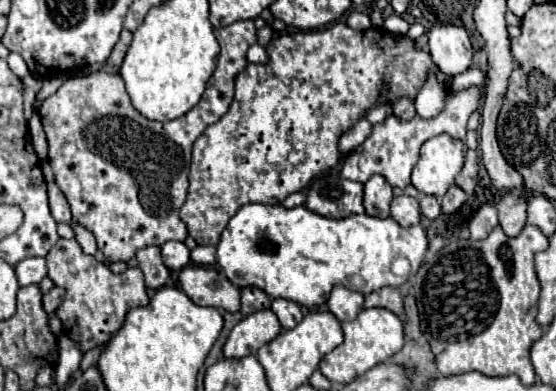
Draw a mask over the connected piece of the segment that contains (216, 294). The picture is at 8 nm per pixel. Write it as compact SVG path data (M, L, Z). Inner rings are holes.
M190 264L182 268L180 286L198 306L214 306L228 312L240 310L240 290L216 268Z

